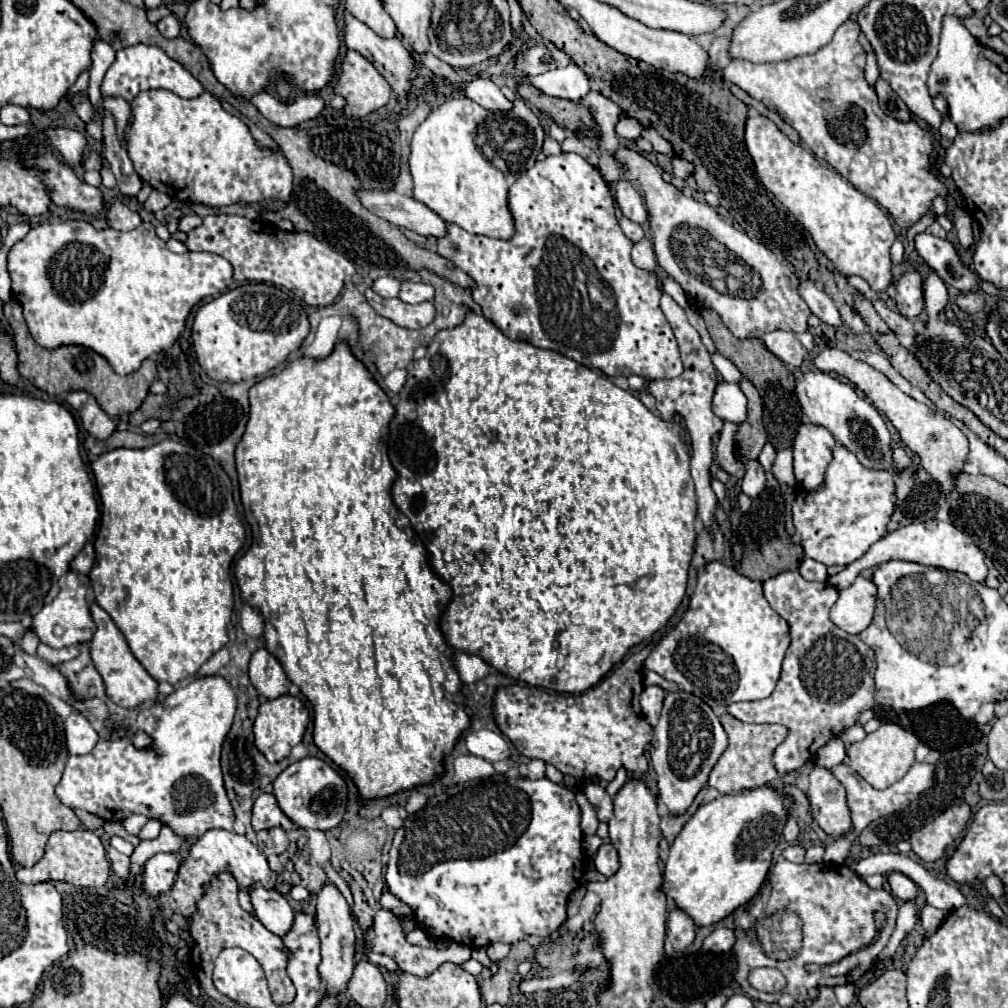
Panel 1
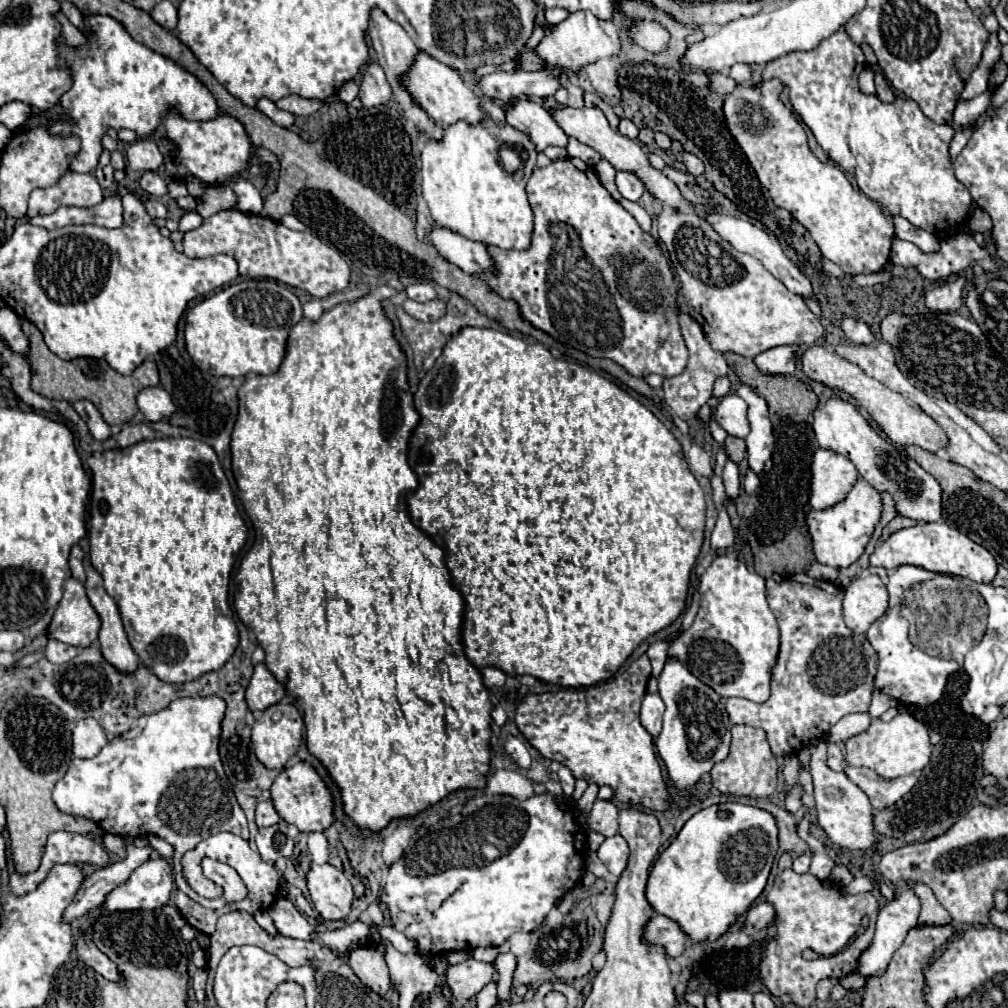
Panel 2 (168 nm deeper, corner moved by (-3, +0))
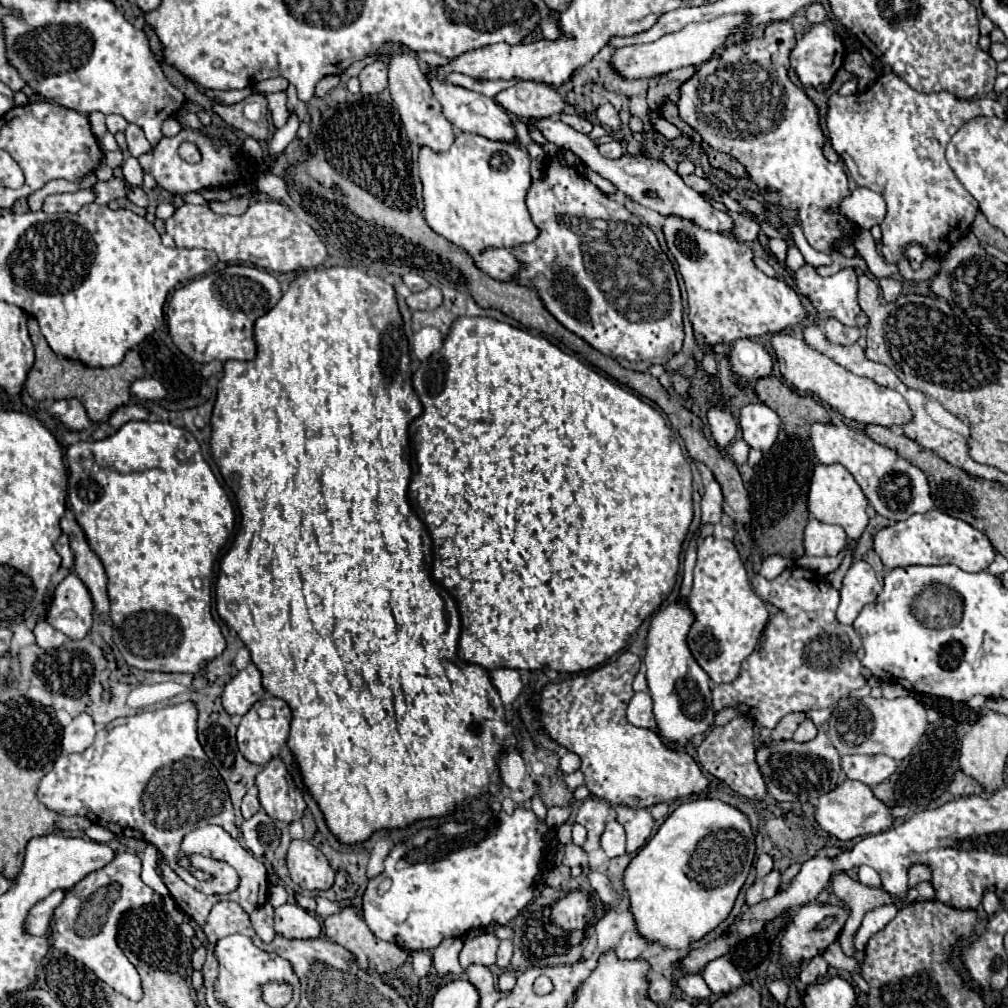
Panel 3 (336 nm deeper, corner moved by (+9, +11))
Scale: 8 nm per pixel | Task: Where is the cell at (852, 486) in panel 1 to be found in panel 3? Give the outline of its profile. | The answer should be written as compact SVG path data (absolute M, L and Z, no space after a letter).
M810 517L804 531L806 555L828 555L836 557L848 543L848 537L840 525L828 525Z

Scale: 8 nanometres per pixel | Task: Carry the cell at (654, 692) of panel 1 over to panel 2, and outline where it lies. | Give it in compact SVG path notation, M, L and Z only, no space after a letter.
M646 694L640 708L640 722L654 738L662 730L662 714L664 714L662 698L658 694Z

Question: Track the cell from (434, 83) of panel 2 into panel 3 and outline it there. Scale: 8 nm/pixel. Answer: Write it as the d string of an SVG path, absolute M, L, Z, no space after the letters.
M430 77L428 83L434 91L436 101L442 105L444 117L452 123L452 127L456 127L460 131L466 131L466 133L478 133L478 135L484 135L484 137L496 139L496 141L500 141L500 139L514 141L516 139L508 113L500 105L494 105L496 103L494 99L488 99L488 97L476 93L476 91L468 91L464 87L458 87L458 85L450 85L448 81L438 79L438 77Z

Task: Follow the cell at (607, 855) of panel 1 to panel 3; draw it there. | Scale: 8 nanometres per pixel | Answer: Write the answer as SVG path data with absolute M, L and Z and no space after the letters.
M616 821L606 823L606 829L604 829L604 833L600 835L600 847L604 849L604 853L606 853L608 857L624 855L624 845L626 845L624 827L620 827L620 823L616 823Z

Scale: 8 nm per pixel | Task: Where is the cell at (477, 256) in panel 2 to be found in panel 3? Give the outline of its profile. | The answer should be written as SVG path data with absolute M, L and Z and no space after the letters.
M504 247L484 249L482 253L472 255L472 259L480 271L484 271L486 275L490 275L492 279L498 279L498 281L510 281L518 273L518 267L520 267L520 263L516 263L514 255Z

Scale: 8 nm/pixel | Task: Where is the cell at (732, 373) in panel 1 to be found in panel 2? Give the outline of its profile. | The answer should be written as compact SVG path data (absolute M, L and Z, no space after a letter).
M742 384L736 394L746 400L748 404L748 424L750 424L750 434L746 438L746 446L748 446L748 464L754 472L762 472L764 462L772 456L774 452L774 430L772 430L772 422L768 416L768 406L766 402L752 392L752 388L748 388L746 384Z

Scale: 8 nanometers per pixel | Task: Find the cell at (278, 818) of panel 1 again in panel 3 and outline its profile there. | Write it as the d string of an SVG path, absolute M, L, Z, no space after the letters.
M246 793L246 797L242 799L242 815L244 815L244 819L250 819L258 811L260 811L258 797L252 795L252 793Z

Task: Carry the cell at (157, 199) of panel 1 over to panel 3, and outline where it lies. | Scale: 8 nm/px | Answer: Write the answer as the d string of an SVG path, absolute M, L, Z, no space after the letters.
M130 187L130 191L128 191L126 197L128 197L134 205L138 205L138 207L148 207L148 195L144 193L142 187Z

